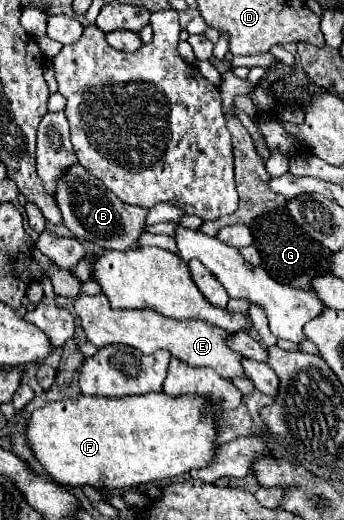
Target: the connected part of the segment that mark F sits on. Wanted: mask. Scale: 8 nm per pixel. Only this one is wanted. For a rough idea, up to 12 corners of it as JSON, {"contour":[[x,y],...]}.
{"contour":[[79,395],[25,439],[61,485],[137,487],[213,461],[205,399]]}

